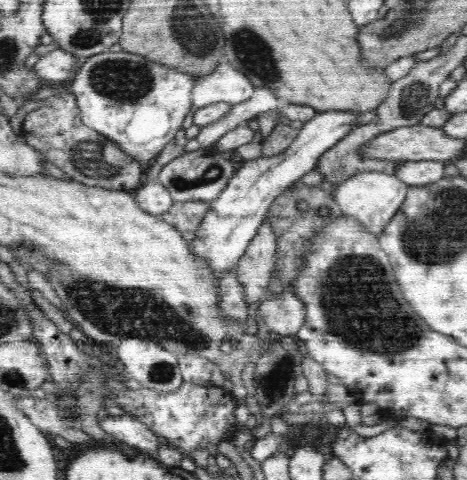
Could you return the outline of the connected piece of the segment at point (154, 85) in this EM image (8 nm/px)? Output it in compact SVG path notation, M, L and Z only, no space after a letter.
M108 50L80 62L72 76L70 92L76 98L82 122L88 128L116 144L121 154L125 154L133 162L144 163L147 167L182 128L182 122L192 108L191 93L197 81L188 73L165 68L164 65L156 64L146 57L126 51Z

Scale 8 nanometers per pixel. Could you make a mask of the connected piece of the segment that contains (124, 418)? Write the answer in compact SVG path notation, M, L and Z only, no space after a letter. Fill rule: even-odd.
M128 414L108 415L99 425L102 431L117 440L120 445L134 448L138 453L146 453L148 456L156 457L158 448L163 444L148 426Z

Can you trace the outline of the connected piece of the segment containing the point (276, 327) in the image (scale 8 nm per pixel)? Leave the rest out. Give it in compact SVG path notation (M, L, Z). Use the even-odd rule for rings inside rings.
M294 293L261 302L258 314L274 336L297 335L306 322L306 305Z

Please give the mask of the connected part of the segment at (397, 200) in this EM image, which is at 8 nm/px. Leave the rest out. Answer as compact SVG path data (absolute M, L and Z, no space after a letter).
M378 171L359 172L338 184L335 201L344 215L354 217L369 232L376 236L383 232L391 218L400 214L400 207L407 197L409 186L396 175Z

